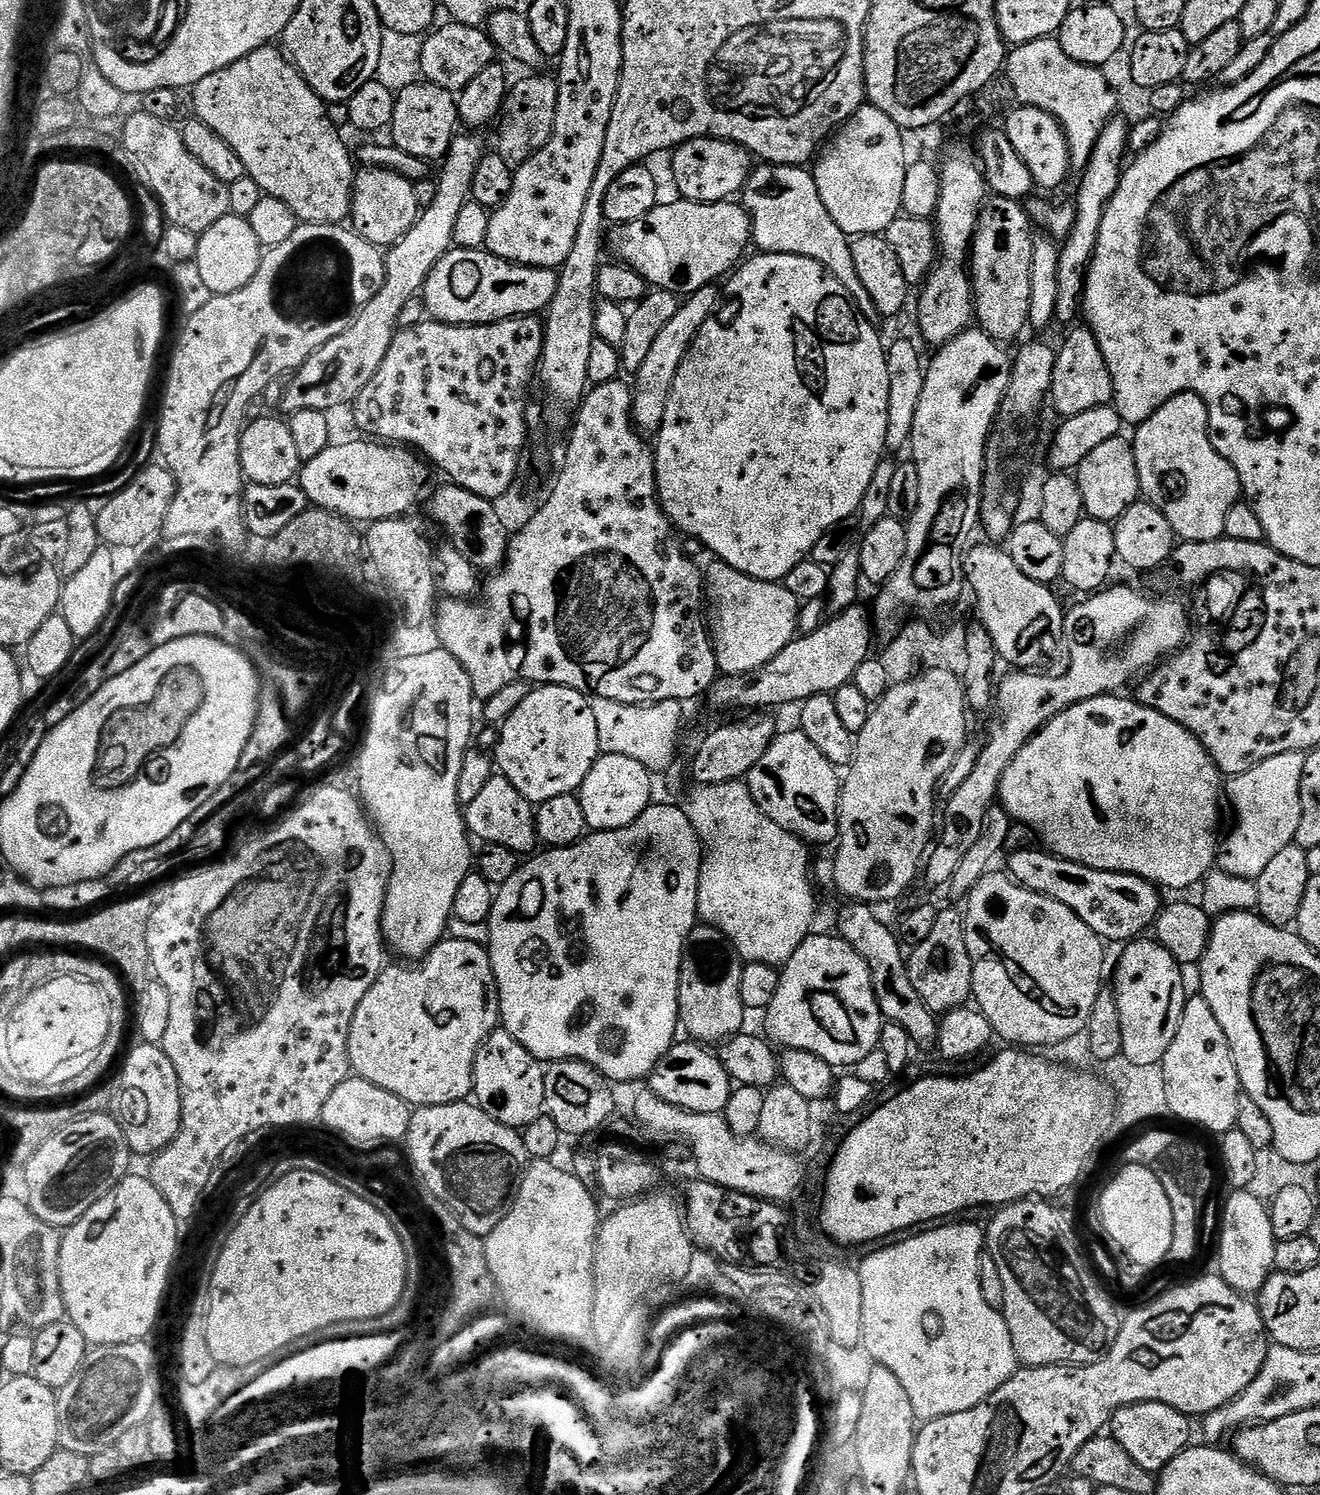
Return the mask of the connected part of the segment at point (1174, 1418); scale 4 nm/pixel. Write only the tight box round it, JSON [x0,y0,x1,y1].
[1110,1402,1193,1474]

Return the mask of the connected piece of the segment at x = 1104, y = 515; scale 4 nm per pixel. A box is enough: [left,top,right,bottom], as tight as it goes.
[1074,435,1141,522]

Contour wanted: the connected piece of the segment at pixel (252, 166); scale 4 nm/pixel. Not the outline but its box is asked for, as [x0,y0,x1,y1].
[192,46,358,225]

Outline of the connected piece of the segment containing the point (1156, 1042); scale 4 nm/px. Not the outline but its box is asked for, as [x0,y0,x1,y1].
[1114,938,1186,1066]

